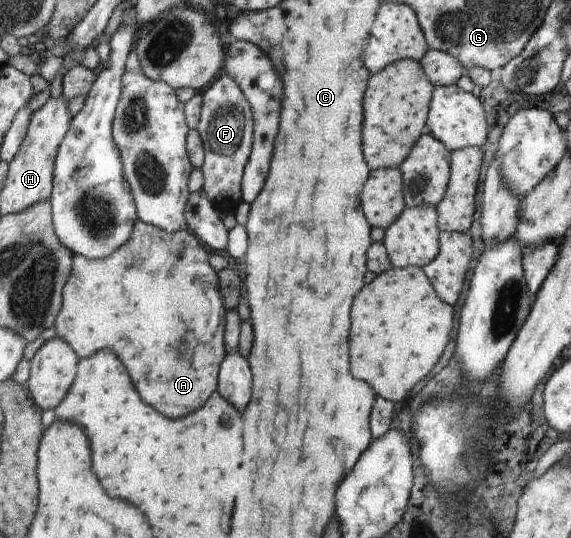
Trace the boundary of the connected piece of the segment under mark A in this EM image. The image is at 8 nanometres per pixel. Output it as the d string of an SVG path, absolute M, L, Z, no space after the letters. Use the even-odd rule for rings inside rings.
M139 220L136 225L136 232L133 237L119 249L115 255L107 259L89 259L85 255L76 255L74 258L74 272L64 290L64 308L56 322L57 335L65 338L80 354L81 359L87 359L95 355L101 349L113 349L125 365L129 365L129 371L133 373L133 379L137 381L137 389L141 389L141 395L149 405L157 407L161 413L167 417L179 419L201 409L201 405L209 399L209 395L219 389L217 385L217 371L225 360L225 345L223 345L223 335L225 335L225 307L223 307L224 297L221 297L222 290L217 285L217 273L209 265L209 253L207 249L195 239L195 235L179 230L171 235L163 228ZM155 245L169 245L171 251L165 251L161 261L161 269L169 267L169 261L173 259L173 311L163 311L163 315L155 317L159 319L157 331L141 331L139 327L139 313L135 313L135 289L129 285L133 281L133 271L141 269L145 263L155 265L155 275L157 275L157 259L155 257ZM125 317L131 317L133 329L125 327Z

